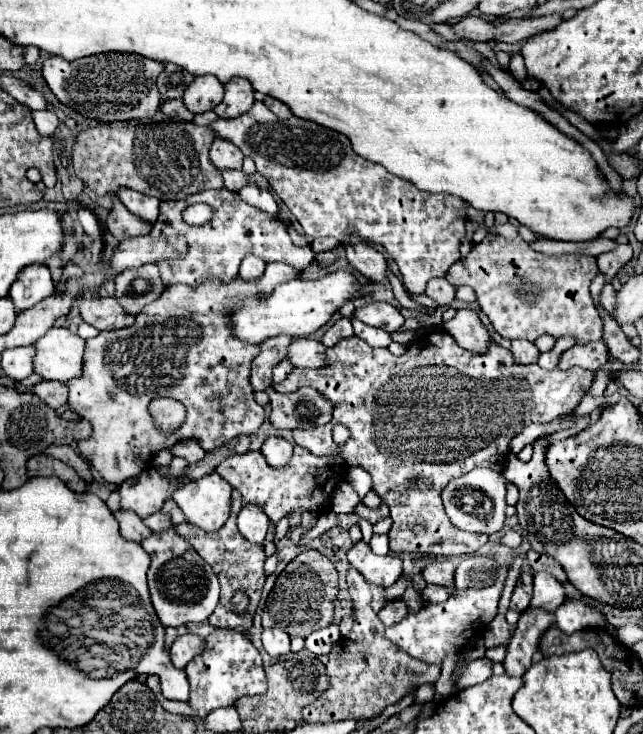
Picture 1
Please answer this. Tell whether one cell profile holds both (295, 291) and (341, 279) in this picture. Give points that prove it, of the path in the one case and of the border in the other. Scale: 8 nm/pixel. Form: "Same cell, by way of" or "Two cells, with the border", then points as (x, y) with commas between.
Same cell, by way of (319, 297)

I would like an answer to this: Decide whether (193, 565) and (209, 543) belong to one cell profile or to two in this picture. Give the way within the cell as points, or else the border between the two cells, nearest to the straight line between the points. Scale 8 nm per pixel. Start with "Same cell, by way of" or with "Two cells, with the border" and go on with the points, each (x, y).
Two cells, with the border (192, 546), (212, 566), (212, 570), (218, 576), (220, 581), (219, 600)

